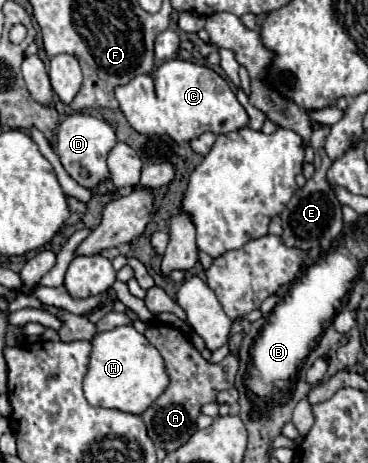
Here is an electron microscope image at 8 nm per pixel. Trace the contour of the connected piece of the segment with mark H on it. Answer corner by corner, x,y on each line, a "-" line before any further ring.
132,325
98,333
92,339
90,367
84,377
84,395
90,405
142,415
144,409
148,409
148,405
152,405
152,401
156,401
156,397
164,393
166,387
168,373
162,355

